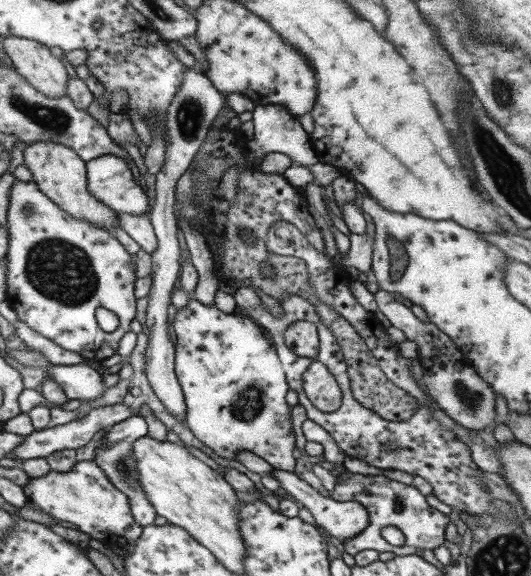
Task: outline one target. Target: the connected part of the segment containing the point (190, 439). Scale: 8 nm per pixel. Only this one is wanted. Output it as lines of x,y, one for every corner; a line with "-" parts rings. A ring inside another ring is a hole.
137,333
137,345
135,345
135,349
133,349
133,353
131,353
131,357
129,357
129,365
133,367
133,375
131,375
131,381
129,381
129,385
127,385
127,389
133,389
133,387
139,387
141,389
141,395
139,397
125,397
123,399
123,405
127,405
133,413
131,413
131,417
133,415
137,415
139,413
139,407
141,405
147,405
149,409
151,409
151,413
153,413
153,417
157,419
157,421
161,421
163,423
163,427
167,429
167,431
171,431
171,433
175,433
177,437
179,437
179,441
185,445
185,447
195,447
195,449
199,449
201,453
205,453
207,457
211,457
217,465
221,465
221,467
227,467
227,469
235,469
235,471
239,471
239,473
243,473
251,483
253,483
253,487
263,495
261,497
261,501
271,509
271,511
275,511
275,513
279,513
279,501
283,501
283,493
281,491
267,491
263,485
261,485
261,479
259,479
259,475
257,473
253,473
253,471
249,471
247,467
243,467
237,459
225,459
225,457
219,457
215,451
211,451
209,447
205,447
189,429
187,429
187,423
181,423
181,421
177,421
177,419
173,419
169,413
165,413
165,407
163,407
163,403
157,399
157,397
153,397
155,393
151,391
151,387
149,387
149,383
147,383
147,377
145,377
145,349
147,349
147,343
149,343
149,337
145,335
145,333

